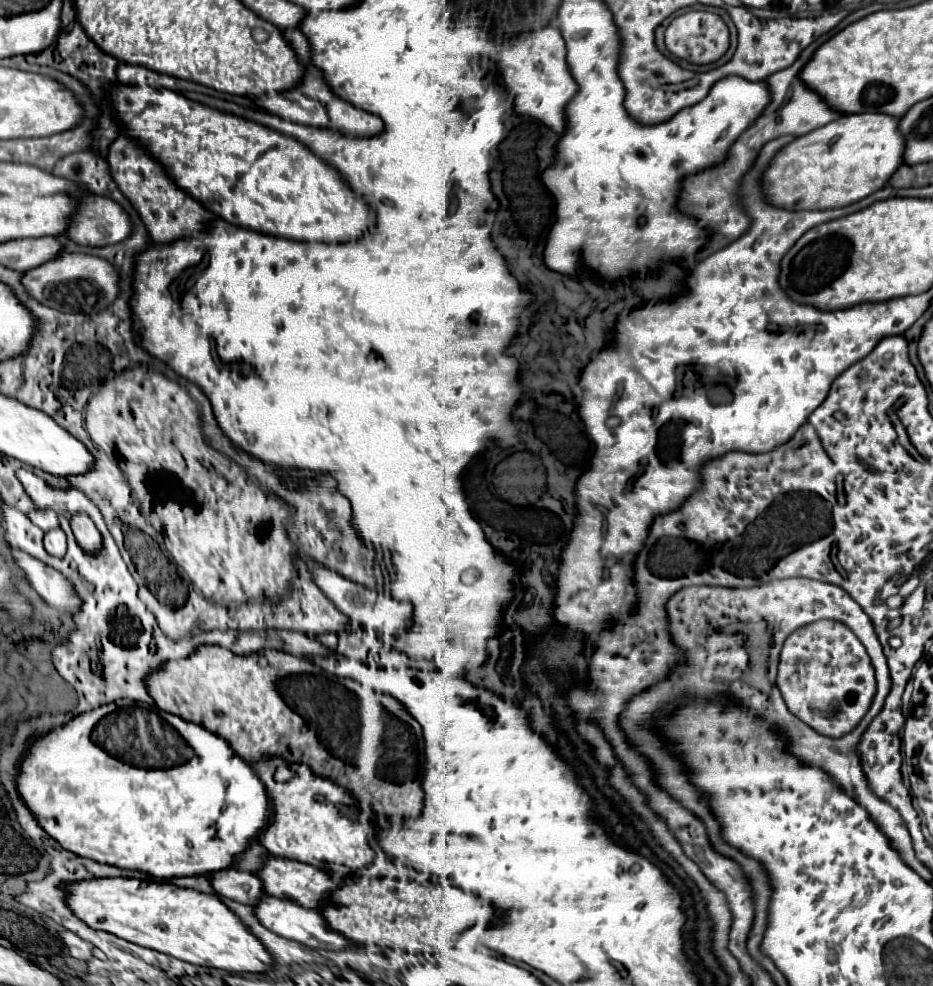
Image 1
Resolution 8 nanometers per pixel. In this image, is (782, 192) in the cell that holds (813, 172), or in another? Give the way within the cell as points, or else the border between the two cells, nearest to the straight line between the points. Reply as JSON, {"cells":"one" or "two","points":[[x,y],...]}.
{"cells":"one","points":[[793,181]]}

